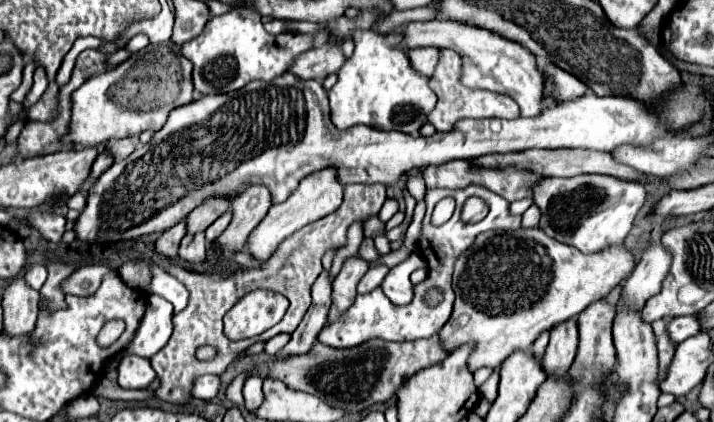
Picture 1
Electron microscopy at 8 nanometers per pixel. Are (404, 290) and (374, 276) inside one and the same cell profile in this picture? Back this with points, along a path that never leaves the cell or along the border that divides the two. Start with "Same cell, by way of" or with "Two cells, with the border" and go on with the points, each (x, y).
Two cells, with the border (381, 286), (382, 282), (384, 281), (384, 278), (390, 273), (391, 269)

